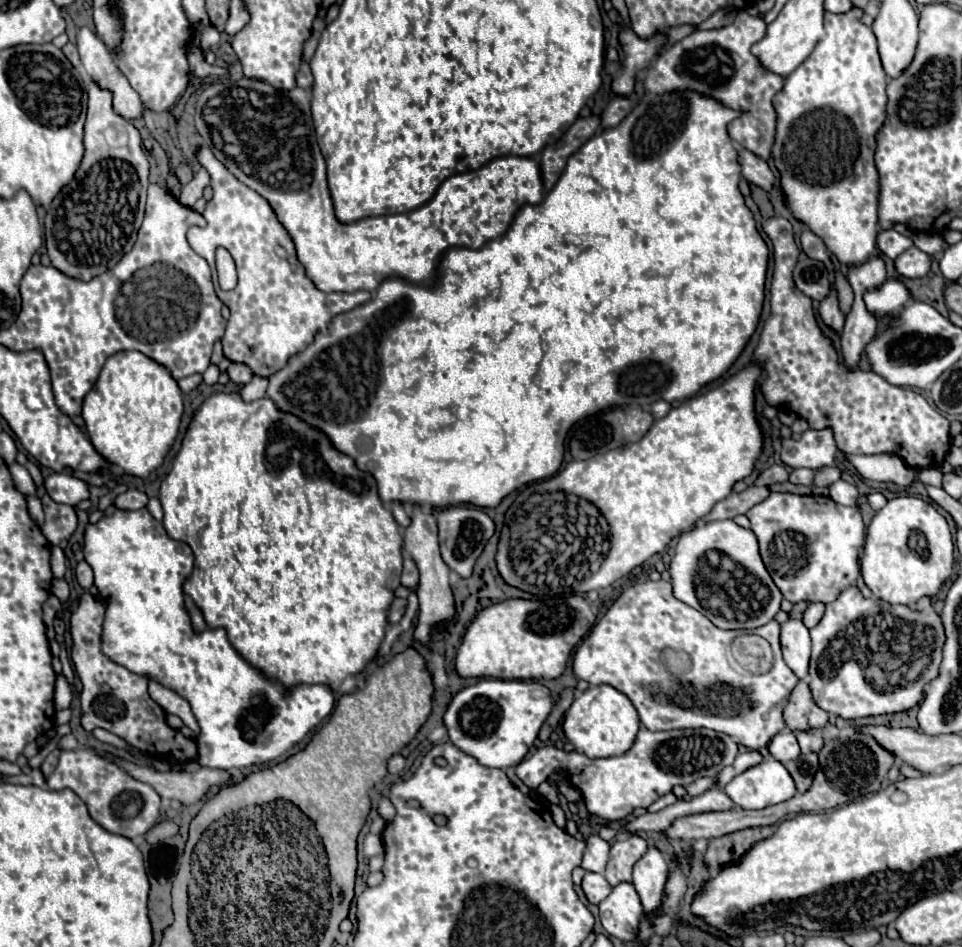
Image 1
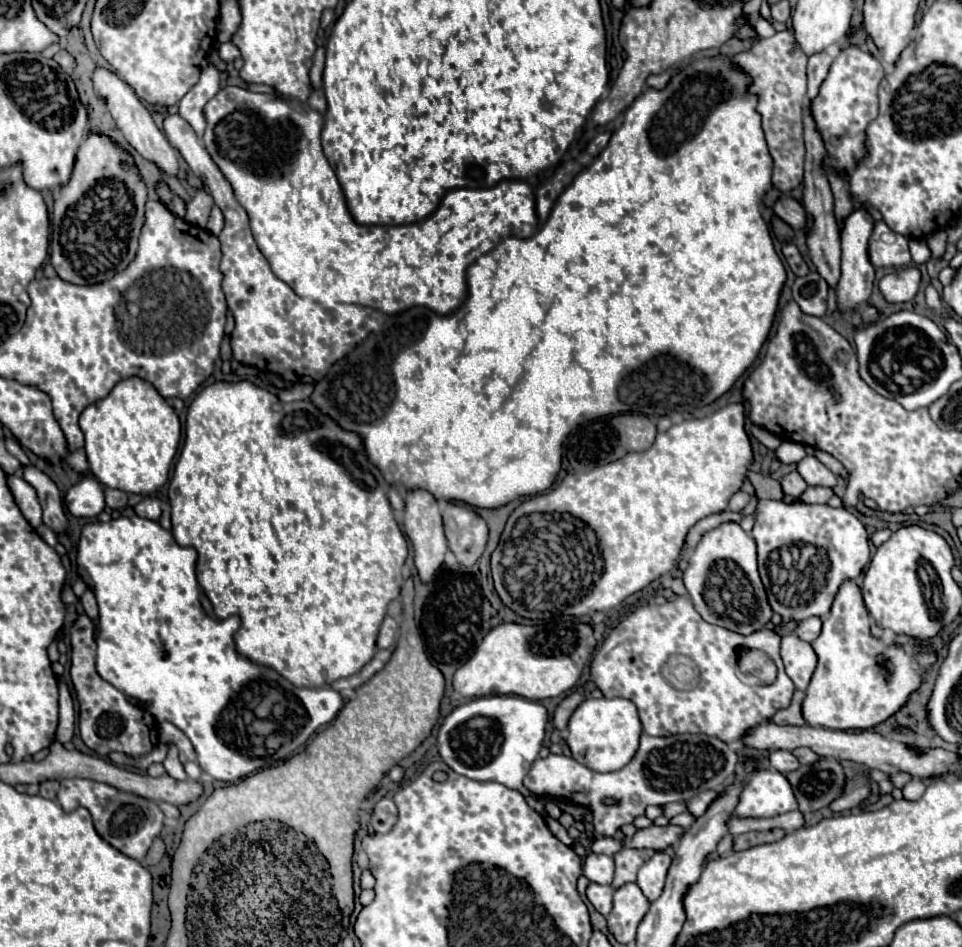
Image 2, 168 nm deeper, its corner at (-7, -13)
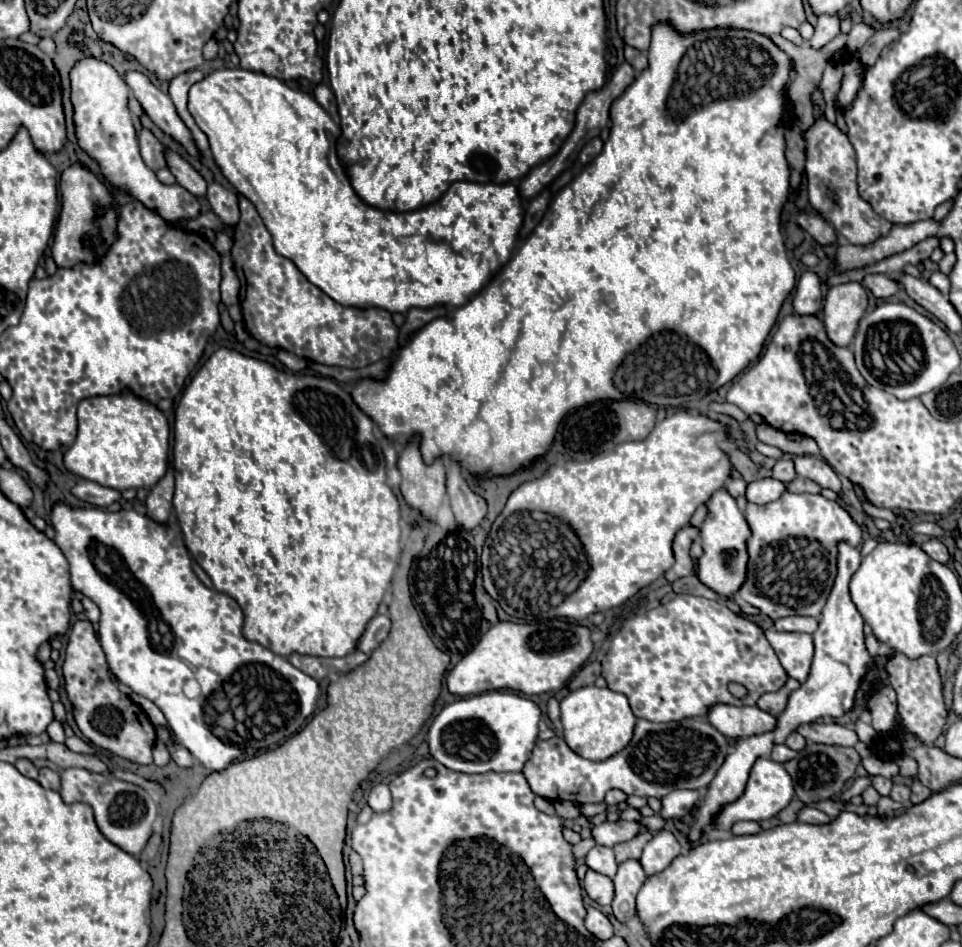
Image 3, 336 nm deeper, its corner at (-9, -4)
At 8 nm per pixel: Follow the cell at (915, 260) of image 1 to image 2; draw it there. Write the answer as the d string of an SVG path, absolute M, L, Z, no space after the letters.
M902 269L890 275L884 275L878 283L878 289L888 303L904 303L916 295L918 285L920 285L920 271Z

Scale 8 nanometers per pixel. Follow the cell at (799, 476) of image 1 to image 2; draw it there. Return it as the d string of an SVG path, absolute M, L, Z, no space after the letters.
M796 471L786 473L786 475L782 477L780 485L782 485L782 491L784 491L786 495L792 495L792 497L796 497L796 499L798 499L798 497L804 493L804 489L808 487L806 481L804 481Z

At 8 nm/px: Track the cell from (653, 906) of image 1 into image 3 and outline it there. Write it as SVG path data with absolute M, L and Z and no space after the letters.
M660 830L646 846L640 858L640 864L646 872L646 876L654 876L664 872L672 860L680 856L680 844L668 830Z

